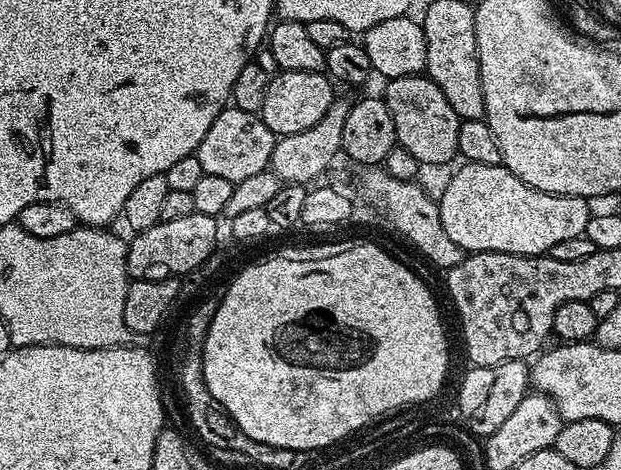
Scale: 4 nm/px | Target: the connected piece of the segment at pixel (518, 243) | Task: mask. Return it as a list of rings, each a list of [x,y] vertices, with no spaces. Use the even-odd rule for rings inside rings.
[[[463,162],[437,196],[440,221],[448,237],[464,253],[495,251],[513,255],[544,255],[552,245],[586,234],[591,204],[578,195],[544,193],[501,165]]]

